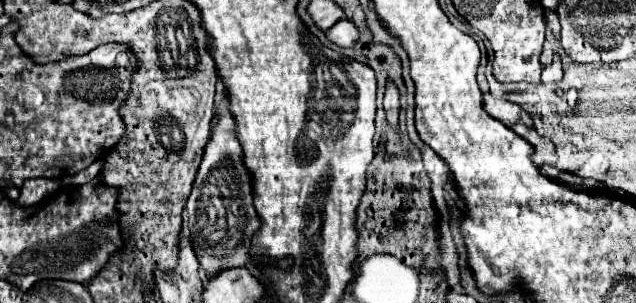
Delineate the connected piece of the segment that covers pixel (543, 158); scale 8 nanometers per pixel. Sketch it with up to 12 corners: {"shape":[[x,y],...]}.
{"shape":[[524,123],[514,125],[518,135],[536,149],[534,163],[554,165],[556,147],[550,139],[540,137]]}

